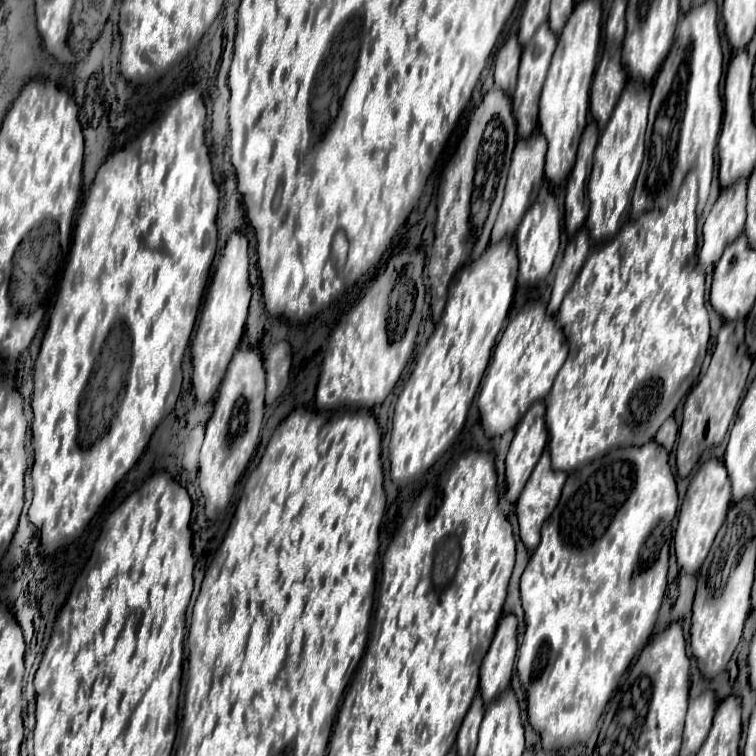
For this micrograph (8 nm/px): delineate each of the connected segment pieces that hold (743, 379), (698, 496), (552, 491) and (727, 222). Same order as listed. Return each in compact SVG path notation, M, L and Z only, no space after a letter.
M725 321L715 343L715 351L711 355L711 363L707 373L699 379L699 383L689 391L683 405L683 423L677 437L677 473L681 477L689 475L695 467L701 451L707 445L719 443L739 405L741 395L747 387L747 373L751 367L751 357L745 345L745 323L743 321Z
M707 459L699 465L697 473L691 477L691 483L687 487L685 499L681 503L679 511L679 523L675 529L675 551L677 561L685 573L697 573L703 559L709 553L709 547L719 531L719 527L725 521L727 509L731 503L731 483L725 465L719 459Z
M545 449L541 459L537 461L525 489L521 491L521 497L517 499L519 535L529 551L533 551L539 545L541 523L555 509L565 479L567 479L567 473L557 473L551 467L549 451Z
M747 179L735 181L729 189L721 189L719 199L711 207L703 225L703 243L697 255L701 267L711 267L719 261L723 249L743 233L745 225L745 199Z

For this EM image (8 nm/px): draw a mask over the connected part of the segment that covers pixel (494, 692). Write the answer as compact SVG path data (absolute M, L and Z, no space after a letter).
M505 613L499 621L491 647L481 665L479 691L489 705L501 691L507 689L511 681L511 669L517 651L517 619L513 613Z

